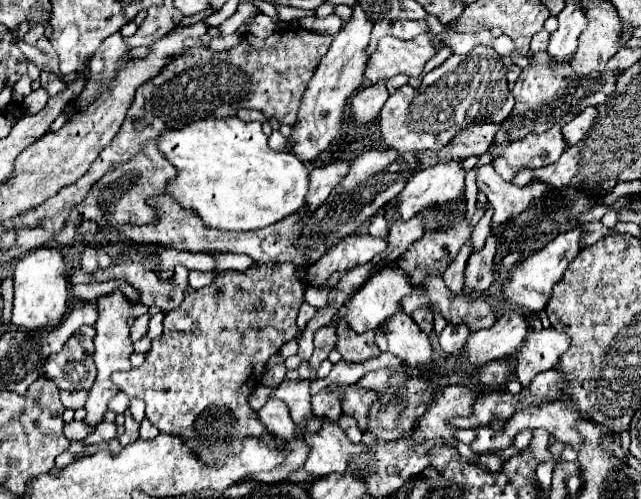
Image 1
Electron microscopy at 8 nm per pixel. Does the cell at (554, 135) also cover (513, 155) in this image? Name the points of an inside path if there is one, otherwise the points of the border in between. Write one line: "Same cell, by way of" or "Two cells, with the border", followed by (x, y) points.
Same cell, by way of (534, 150)

